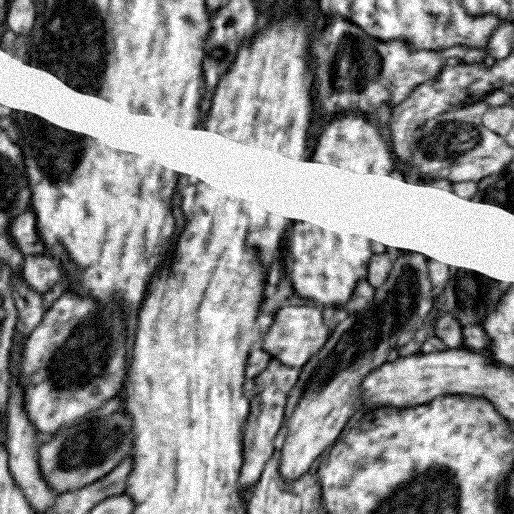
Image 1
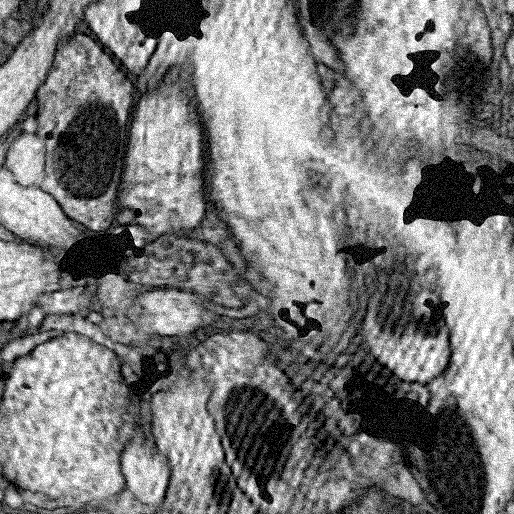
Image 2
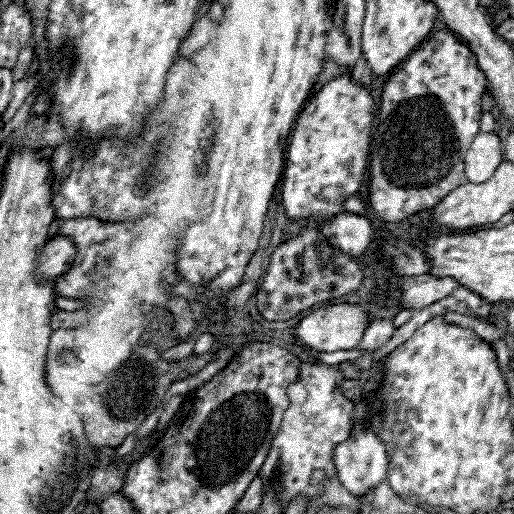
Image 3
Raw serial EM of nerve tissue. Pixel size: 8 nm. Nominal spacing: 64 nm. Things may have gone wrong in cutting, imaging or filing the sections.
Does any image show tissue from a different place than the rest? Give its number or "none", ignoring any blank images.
none

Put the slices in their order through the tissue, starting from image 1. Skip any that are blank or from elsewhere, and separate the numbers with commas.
1, 2, 3

